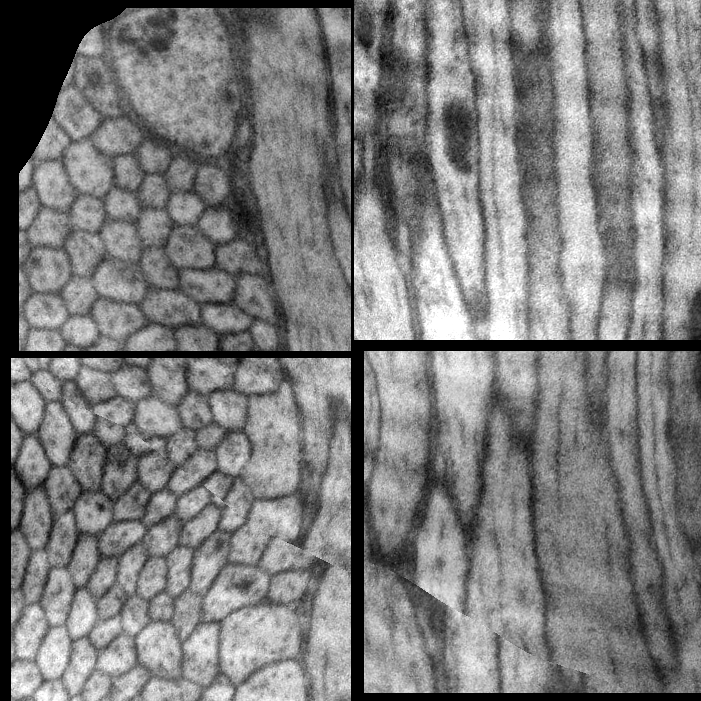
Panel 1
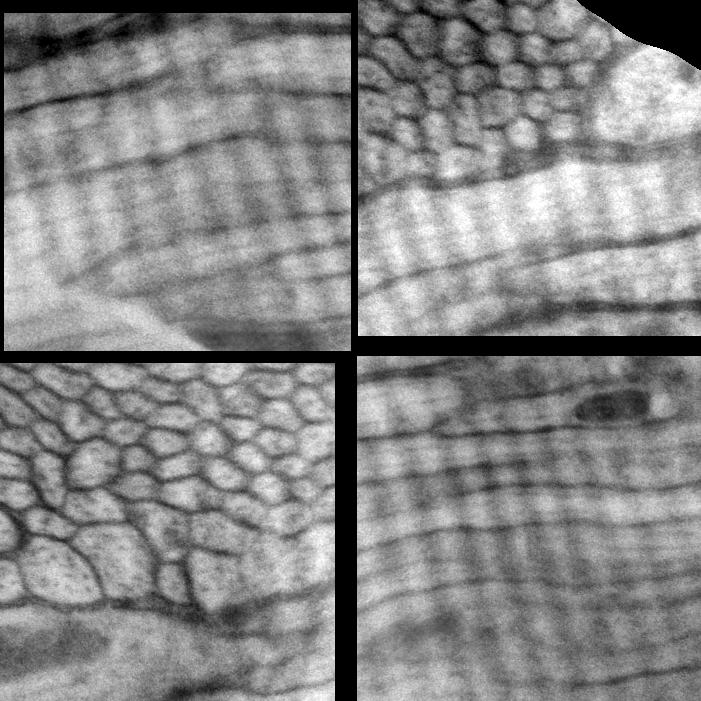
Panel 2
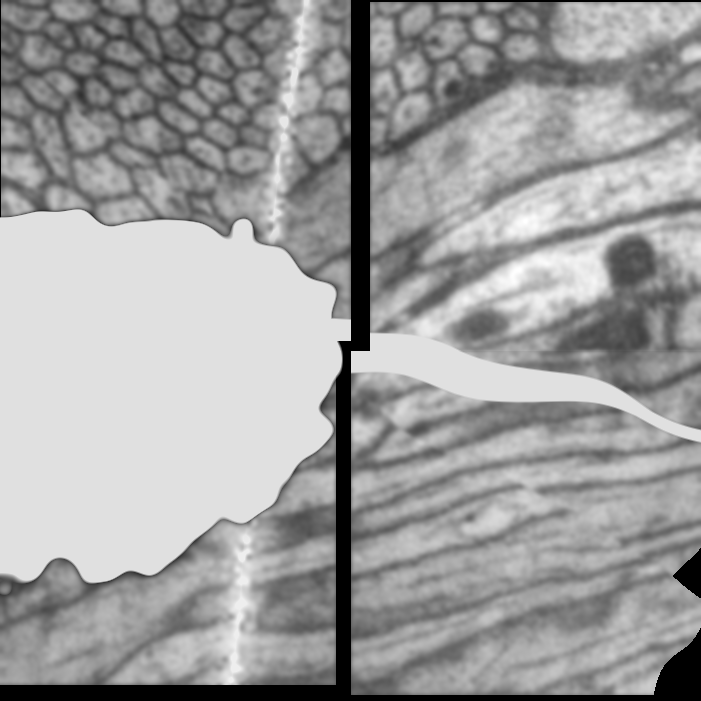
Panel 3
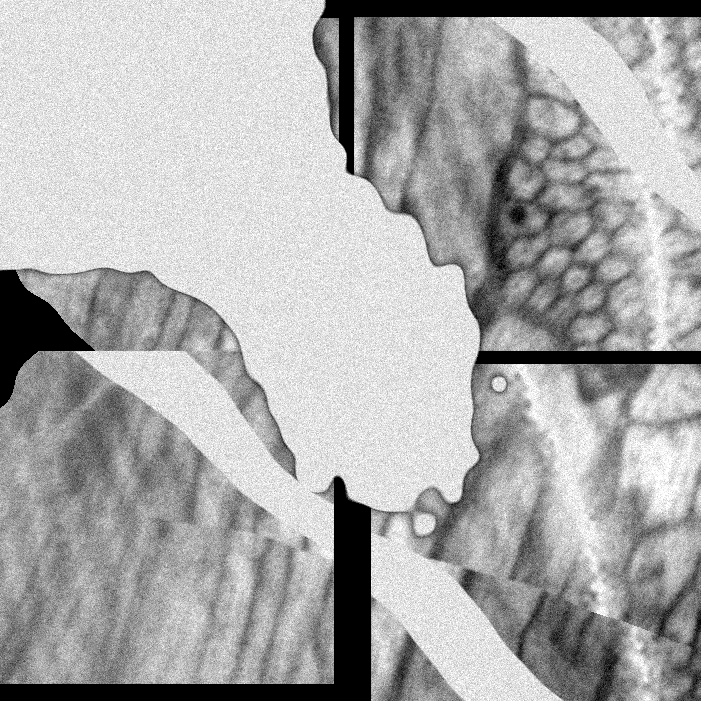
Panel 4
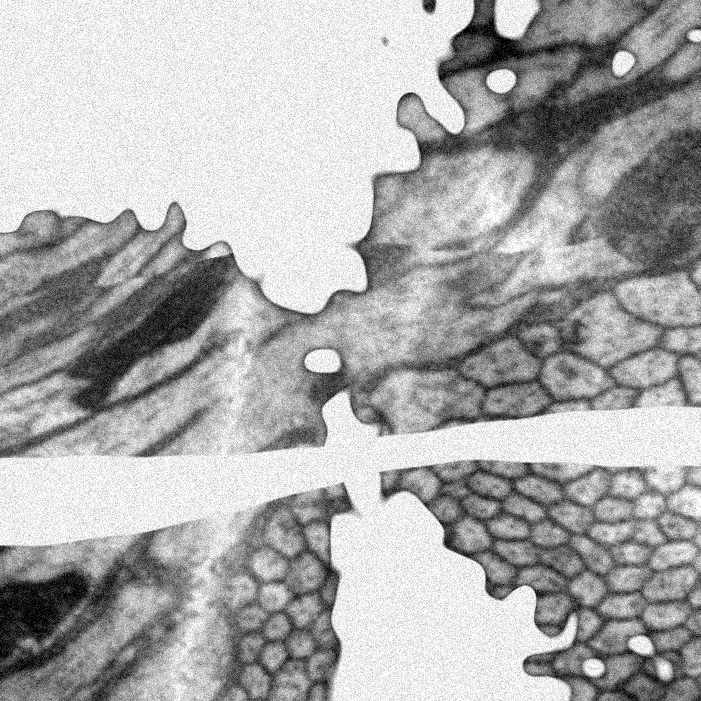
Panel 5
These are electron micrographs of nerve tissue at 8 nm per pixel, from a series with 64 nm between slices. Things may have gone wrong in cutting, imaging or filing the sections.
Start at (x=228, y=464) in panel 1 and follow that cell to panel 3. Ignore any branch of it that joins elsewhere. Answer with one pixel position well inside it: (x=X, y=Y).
(x=244, y=157)

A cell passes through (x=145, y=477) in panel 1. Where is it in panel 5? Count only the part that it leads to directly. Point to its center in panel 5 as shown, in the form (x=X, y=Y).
(x=517, y=555)

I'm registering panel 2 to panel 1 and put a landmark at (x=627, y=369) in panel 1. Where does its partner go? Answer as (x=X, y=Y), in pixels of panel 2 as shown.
(x=397, y=558)

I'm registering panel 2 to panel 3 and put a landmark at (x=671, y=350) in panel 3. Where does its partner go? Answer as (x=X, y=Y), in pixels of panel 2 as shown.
(x=666, y=419)

